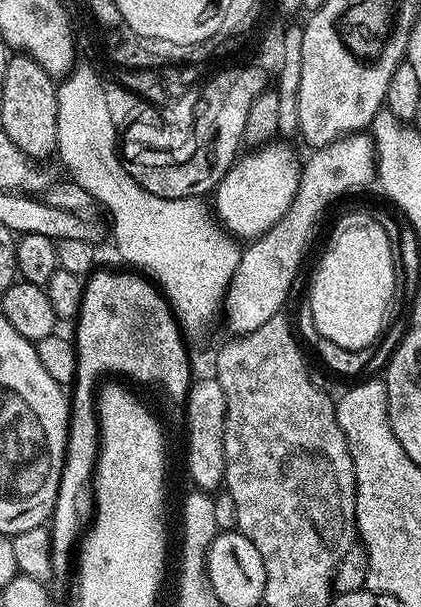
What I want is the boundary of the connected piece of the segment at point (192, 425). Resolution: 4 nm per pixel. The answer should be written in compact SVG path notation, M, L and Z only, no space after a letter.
M216 376L201 377L192 382L189 396L183 402L185 421L189 424L189 454L185 461L189 464L189 477L201 491L217 491L225 480L225 416L227 399L223 387Z

